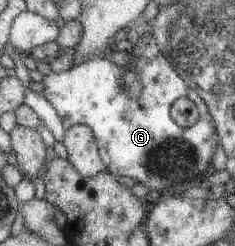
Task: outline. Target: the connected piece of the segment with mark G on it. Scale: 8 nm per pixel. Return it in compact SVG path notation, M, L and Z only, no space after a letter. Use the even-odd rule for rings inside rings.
M149 34L139 35L139 42L134 46L131 45L125 51L137 57L133 68L125 71L133 71L139 77L139 82L143 87L139 98L129 99L121 93L119 77L125 71L104 58L93 58L79 65L71 66L60 73L50 72L43 75L40 81L44 86L43 97L54 108L55 114L61 118L64 129L81 123L92 130L105 170L112 175L133 178L150 190L165 190L165 188L179 190L182 187L192 185L193 182L205 175L205 167L209 164L219 140L213 119L206 109L206 104L193 89L185 86L167 59L159 52L156 42ZM180 96L188 98L195 104L198 112L198 121L195 124L178 126L177 122L169 117L171 104Z

